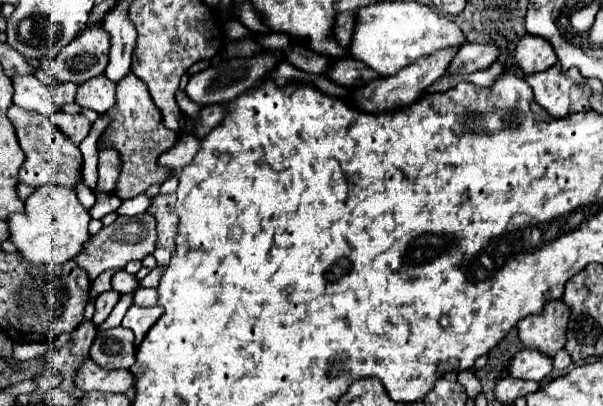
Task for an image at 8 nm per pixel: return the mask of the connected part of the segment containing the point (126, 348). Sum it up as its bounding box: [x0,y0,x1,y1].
[90,329,136,369]

